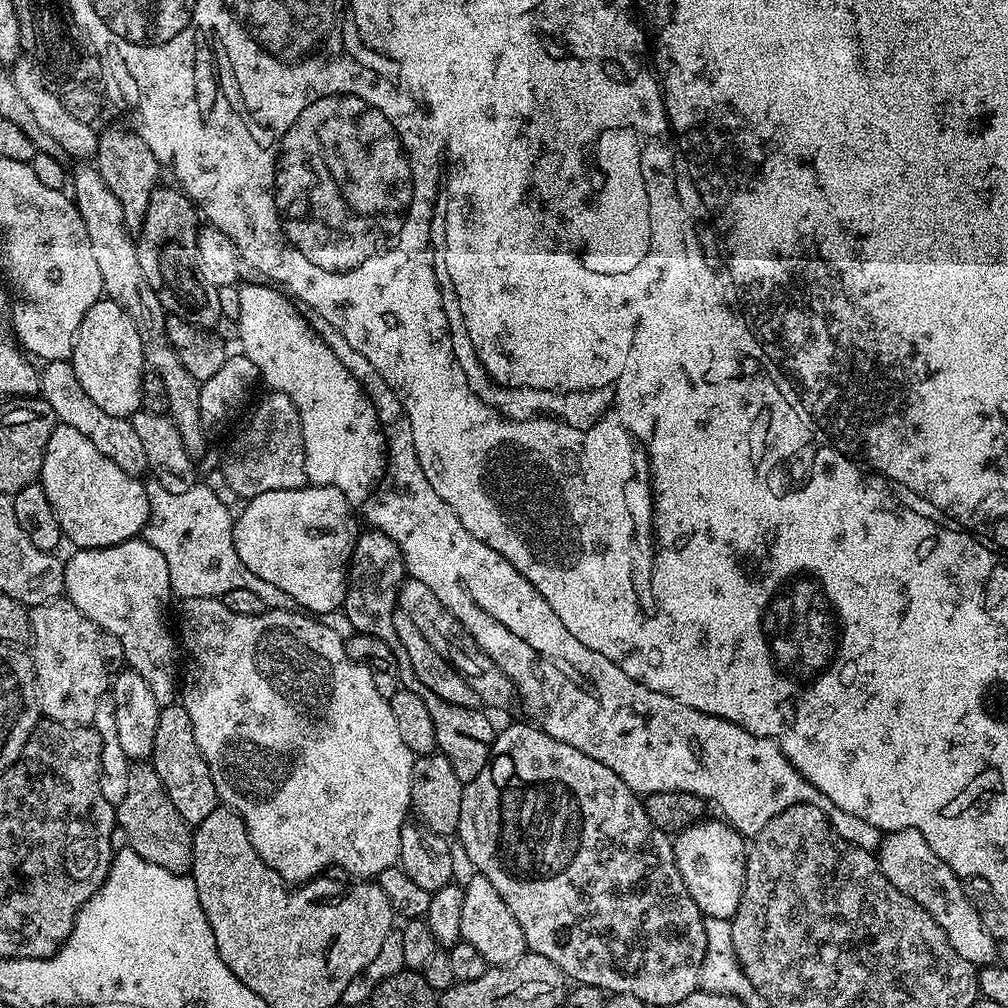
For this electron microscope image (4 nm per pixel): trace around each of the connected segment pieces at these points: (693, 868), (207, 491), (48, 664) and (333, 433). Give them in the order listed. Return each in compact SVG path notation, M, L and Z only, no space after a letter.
M705 818L698 824L690 825L686 831L675 837L672 849L676 855L678 874L682 874L682 882L690 898L694 898L698 910L705 917L731 920L738 910L738 902L744 889L746 840L733 830L731 824L720 818L715 819Z
M155 482L147 485L148 489L148 525L142 533L143 539L147 540L162 558L166 558L166 566L170 570L171 595L180 596L181 601L193 600L194 598L210 598L211 596L222 598L226 590L238 590L245 588L258 594L262 598L265 609L274 608L287 609L290 601L278 586L270 586L270 582L262 582L258 574L250 574L246 566L238 558L238 554L232 548L232 525L234 523L233 513L228 513L226 505L220 501L220 496L212 488L207 488L204 482L197 482L190 490L182 494L170 494L162 485Z
M57 598L47 604L38 604L31 609L32 630L30 633L30 655L32 668L36 671L36 686L38 689L38 704L49 721L69 726L88 726L95 721L100 695L105 695L106 680L104 672L106 665L100 653L100 637L95 624L91 624L74 605L67 599Z
M259 282L260 284L241 283L238 287L238 304L240 306L240 337L238 339L239 346L243 355L250 358L250 362L254 362L254 366L258 366L261 381L274 392L286 392L288 397L294 402L296 413L300 419L300 429L302 430L302 442L304 443L304 473L308 476L308 484L319 486L322 488L337 488L342 490L342 494L348 499L348 503L353 506L363 505L364 501L372 495L374 489L379 485L380 478L384 474L384 465L386 463L386 445L384 442L384 429L380 427L378 422L378 414L374 410L374 406L370 402L370 398L362 390L360 383L354 378L354 374L350 374L350 370L346 370L346 366L342 366L342 362L338 362L338 354L334 354L334 350L330 350L330 346L326 344L324 339L318 335L312 325L309 324L307 315L298 307L297 301L291 296L285 294L279 287L273 286L268 282Z

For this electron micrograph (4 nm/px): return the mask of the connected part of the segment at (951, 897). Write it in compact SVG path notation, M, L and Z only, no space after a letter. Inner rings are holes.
M907 828L887 833L881 839L878 859L885 878L895 888L902 890L902 894L914 898L914 902L918 902L918 906L922 906L922 910L926 910L930 918L938 922L940 929L948 936L952 948L958 950L958 954L962 954L966 962L974 966L992 966L997 963L997 941L982 926L982 918L972 905L971 895L966 888L964 892L960 885L963 884L961 877L954 870L950 870L950 866L946 866L946 862L942 862L942 858L934 854L934 850L930 850L926 838L922 838L918 830Z

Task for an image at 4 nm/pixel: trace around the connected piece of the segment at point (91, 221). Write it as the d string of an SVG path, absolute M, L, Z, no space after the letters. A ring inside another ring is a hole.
M76 162L73 165L70 168L70 188L74 193L76 209L90 238L90 250L94 250L94 262L98 262L98 270L102 274L104 296L122 306L126 314L130 314L130 322L134 322L134 330L138 330L138 338L142 338L145 365L151 372L158 374L162 382L166 382L166 395L170 397L167 415L178 426L178 434L182 434L182 446L186 446L186 450L194 458L200 458L208 448L208 442L204 438L206 429L198 410L200 384L192 377L190 370L182 366L178 354L174 354L174 346L170 346L170 338L166 334L169 313L164 311L150 282L146 282L146 274L142 274L136 242L133 233L124 225L124 215L118 198L114 198L114 194L106 186L95 163Z

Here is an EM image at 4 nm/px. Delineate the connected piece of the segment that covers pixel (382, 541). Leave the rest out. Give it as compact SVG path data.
M361 531L357 535L356 544L352 548L342 610L346 614L346 618L350 618L355 631L370 634L374 638L386 642L386 646L390 646L400 671L400 683L414 694L418 694L418 698L422 698L422 702L426 702L430 722L434 724L436 748L446 758L450 758L450 766L454 766L454 774L458 774L458 778L465 782L478 778L478 774L482 774L482 770L492 759L492 744L496 740L497 725L494 726L488 721L489 713L487 711L454 706L450 702L438 698L438 694L434 694L434 690L426 690L426 686L422 686L422 682L418 682L418 678L410 666L410 658L406 658L406 650L402 650L402 642L398 642L398 634L394 630L392 621L392 614L398 608L400 588L406 579L404 555L401 554L394 541L383 532L367 531Z

